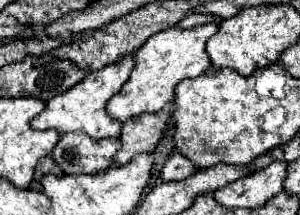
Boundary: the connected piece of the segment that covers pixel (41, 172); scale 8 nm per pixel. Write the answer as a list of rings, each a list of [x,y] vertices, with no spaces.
[[[46,156],[46,158],[42,158],[42,160],[38,162],[38,166],[36,166],[36,178],[34,178],[34,180],[40,180],[40,178],[46,176],[46,174],[56,174],[56,176],[62,174],[60,166],[58,166],[50,156]]]

